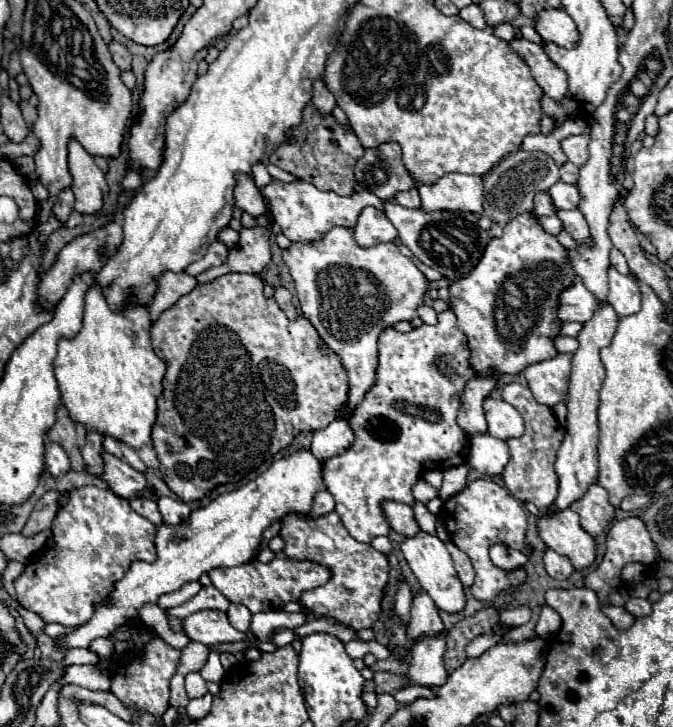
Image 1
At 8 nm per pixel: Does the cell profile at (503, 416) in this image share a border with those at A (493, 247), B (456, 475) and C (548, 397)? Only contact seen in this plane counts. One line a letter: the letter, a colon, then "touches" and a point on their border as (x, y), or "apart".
A: touches (484, 412)
B: apart
C: apart

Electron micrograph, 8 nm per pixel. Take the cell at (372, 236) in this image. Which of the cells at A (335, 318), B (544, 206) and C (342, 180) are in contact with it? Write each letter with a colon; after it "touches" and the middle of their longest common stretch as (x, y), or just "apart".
A: touches (369, 246)
B: apart
C: apart

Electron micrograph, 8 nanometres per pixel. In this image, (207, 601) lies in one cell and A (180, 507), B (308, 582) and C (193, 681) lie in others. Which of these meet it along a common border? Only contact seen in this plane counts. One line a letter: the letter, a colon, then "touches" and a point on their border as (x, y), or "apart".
A: apart
B: touches (221, 592)
C: apart

